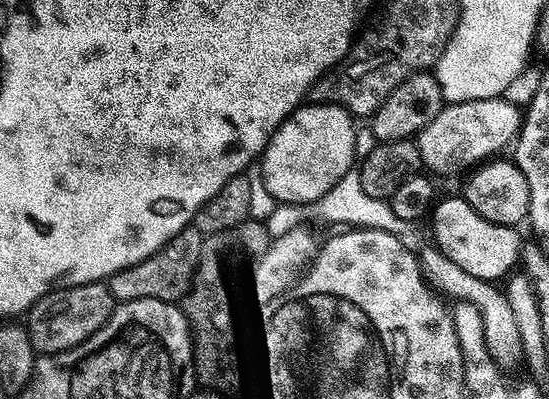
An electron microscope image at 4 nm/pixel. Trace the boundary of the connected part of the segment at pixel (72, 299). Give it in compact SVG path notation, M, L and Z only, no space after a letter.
M104 282L58 288L55 292L47 292L26 313L26 327L34 352L46 356L58 355L78 346L108 320L113 307L112 295L109 294L108 285Z

